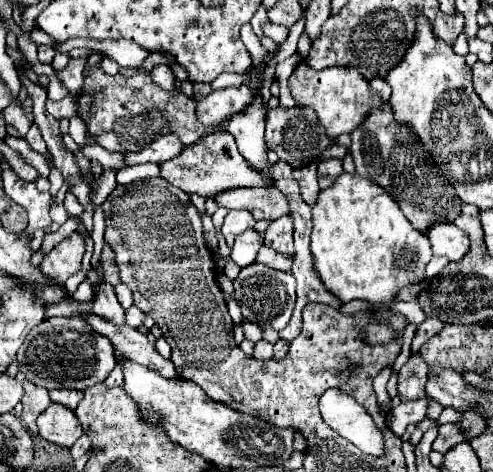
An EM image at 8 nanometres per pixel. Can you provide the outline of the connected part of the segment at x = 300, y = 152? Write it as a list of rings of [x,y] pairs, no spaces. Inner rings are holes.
[[[278,106],[268,110],[266,114],[266,144],[278,154],[280,160],[290,164],[292,168],[298,168],[300,164],[316,160],[320,156],[320,148],[328,148],[328,144],[334,144],[334,140],[328,140],[324,128],[320,126],[316,114],[310,108]]]

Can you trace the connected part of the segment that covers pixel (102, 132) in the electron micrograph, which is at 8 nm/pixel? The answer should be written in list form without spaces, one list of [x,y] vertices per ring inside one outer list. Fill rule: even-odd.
[[[94,66],[84,74],[84,86],[78,96],[80,116],[84,118],[88,130],[96,136],[98,144],[110,152],[140,152],[144,146],[152,144],[154,138],[166,134],[166,130],[176,132],[184,146],[196,144],[200,136],[204,136],[204,126],[196,118],[196,98],[186,96],[182,92],[166,94],[158,86],[154,86],[150,74],[138,74],[132,78],[110,76]]]

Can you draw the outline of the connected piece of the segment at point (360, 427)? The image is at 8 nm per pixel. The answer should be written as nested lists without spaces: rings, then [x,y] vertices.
[[[338,388],[326,390],[320,398],[320,412],[330,428],[334,428],[362,452],[368,452],[372,456],[384,454],[380,430],[352,396],[340,392]]]

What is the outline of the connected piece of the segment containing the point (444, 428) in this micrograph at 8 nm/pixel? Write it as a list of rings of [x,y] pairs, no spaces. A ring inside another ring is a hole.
[[[442,424],[442,426],[438,426],[438,436],[436,436],[432,448],[436,452],[444,454],[448,448],[452,448],[452,446],[456,446],[460,442],[464,442],[462,432],[454,424]]]

